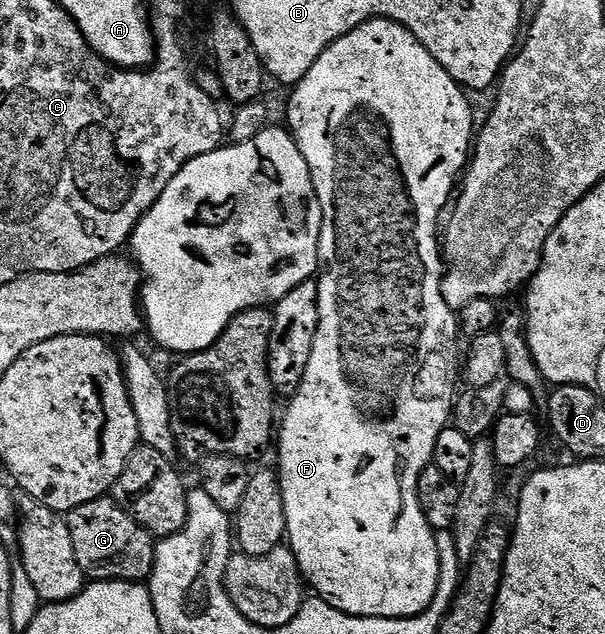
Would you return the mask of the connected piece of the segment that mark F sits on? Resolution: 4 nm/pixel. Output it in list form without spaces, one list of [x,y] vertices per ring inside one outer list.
[[[378,16],[372,18],[369,22],[363,22],[356,30],[347,30],[338,35],[335,43],[329,46],[327,51],[315,61],[313,68],[309,68],[307,75],[292,90],[295,91],[292,92],[291,103],[287,106],[288,124],[286,123],[286,125],[289,127],[291,137],[294,138],[296,144],[301,148],[301,156],[305,156],[305,164],[309,164],[311,169],[313,188],[317,192],[317,200],[321,204],[321,216],[323,219],[321,220],[319,269],[317,271],[317,281],[319,284],[319,327],[317,328],[317,336],[313,340],[313,356],[309,356],[309,368],[305,368],[303,382],[290,399],[290,402],[292,402],[291,407],[287,410],[287,415],[284,418],[282,415],[281,429],[277,434],[277,446],[279,442],[279,466],[277,465],[277,473],[279,475],[283,499],[285,500],[286,541],[291,547],[291,551],[295,553],[295,559],[299,565],[299,572],[304,583],[310,589],[312,586],[315,589],[312,591],[322,598],[324,602],[328,602],[333,608],[337,608],[346,614],[361,616],[362,618],[412,618],[429,609],[433,596],[437,592],[437,584],[439,583],[439,553],[435,543],[436,531],[432,530],[430,524],[425,520],[425,512],[421,508],[421,500],[419,499],[419,481],[421,480],[423,469],[432,465],[433,448],[437,444],[437,436],[441,436],[441,432],[447,429],[449,425],[449,419],[452,417],[452,407],[457,397],[455,385],[461,382],[461,346],[459,350],[461,322],[458,317],[455,319],[456,311],[449,304],[445,304],[445,296],[441,292],[445,263],[441,253],[441,218],[439,222],[439,213],[443,209],[445,209],[444,211],[448,209],[449,203],[453,198],[453,191],[457,186],[457,179],[464,173],[465,167],[469,162],[469,155],[473,150],[471,106],[467,103],[466,96],[468,97],[468,95],[465,93],[464,87],[460,86],[455,79],[449,76],[447,69],[419,43],[417,36],[413,36],[413,32],[409,32],[401,24],[390,22],[388,18],[380,18]]]

